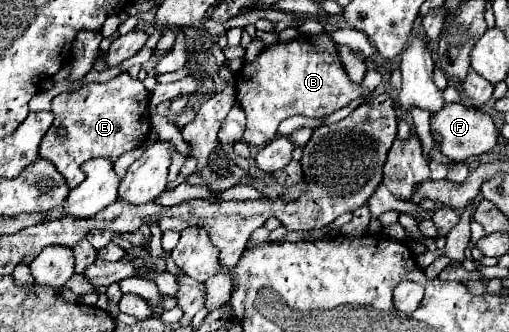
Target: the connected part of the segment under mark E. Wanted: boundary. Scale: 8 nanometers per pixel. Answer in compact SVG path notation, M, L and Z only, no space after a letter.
M128 72L120 74L118 78L106 82L106 84L82 84L80 88L72 92L62 92L52 100L52 112L54 112L54 124L46 132L42 144L40 144L40 156L50 160L58 172L66 178L68 186L74 188L84 180L82 164L96 158L96 156L106 156L112 162L132 150L138 148L146 142L152 124L150 124L150 110L148 110L148 92L140 80L132 80Z

